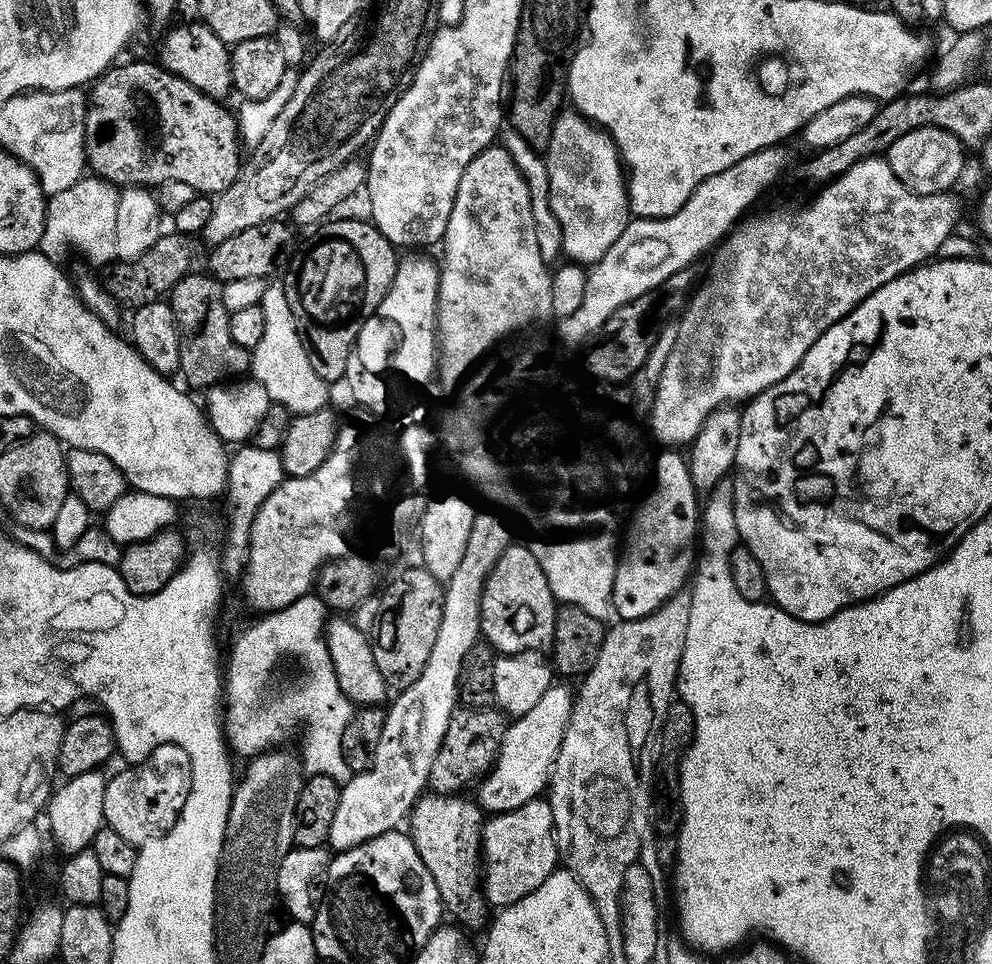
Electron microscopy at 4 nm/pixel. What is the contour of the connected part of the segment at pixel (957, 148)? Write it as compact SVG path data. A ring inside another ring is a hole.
M922 126L918 130L910 130L910 134L902 134L898 142L891 144L886 159L902 186L920 196L929 196L952 190L956 179L964 172L964 155L964 144L950 130L938 126Z

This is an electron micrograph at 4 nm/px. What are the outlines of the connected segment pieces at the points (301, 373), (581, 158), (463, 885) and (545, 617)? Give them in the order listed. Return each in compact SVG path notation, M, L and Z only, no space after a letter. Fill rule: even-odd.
M265 287L259 307L264 311L265 329L262 330L261 340L251 349L251 375L265 388L271 403L276 406L281 404L288 414L301 416L325 407L329 403L329 381L323 380L314 370L313 357L296 331L283 287Z
M575 110L567 111L561 111L553 121L544 156L544 165L548 171L550 210L554 210L554 218L558 218L558 226L562 230L563 255L569 261L591 266L602 258L602 254L606 254L606 250L610 250L610 246L614 246L618 238L622 238L622 230L626 230L628 225L630 209L626 169L615 142L603 128L585 120Z
M447 794L448 796L421 795L420 799L412 805L410 813L410 835L422 862L426 862L426 870L438 885L440 901L449 913L453 912L461 925L469 924L472 928L483 929L489 923L490 905L484 899L482 891L482 837L486 823L485 813L475 799L467 800L464 794Z
M513 542L490 570L480 595L480 634L500 656L543 653L553 647L558 601L527 543Z

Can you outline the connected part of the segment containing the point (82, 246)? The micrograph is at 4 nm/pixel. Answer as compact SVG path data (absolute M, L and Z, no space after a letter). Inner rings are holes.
M93 176L81 177L74 186L50 196L45 203L43 234L38 250L48 260L59 263L71 246L94 266L111 265L116 257L114 233L118 196L115 185Z

